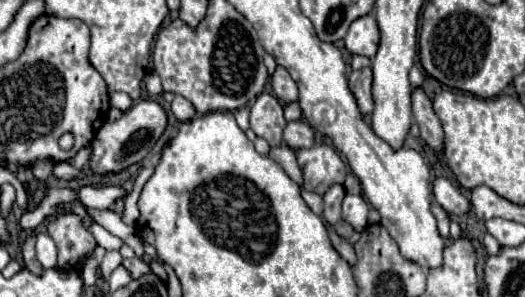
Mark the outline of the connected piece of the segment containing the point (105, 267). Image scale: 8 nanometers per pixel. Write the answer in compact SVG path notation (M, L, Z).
M116 250L106 252L106 256L104 256L102 264L100 264L102 276L104 276L104 278L108 278L108 276L112 274L112 270L114 270L116 266L120 266L120 264L122 264L122 256L120 256L120 252L116 252Z

